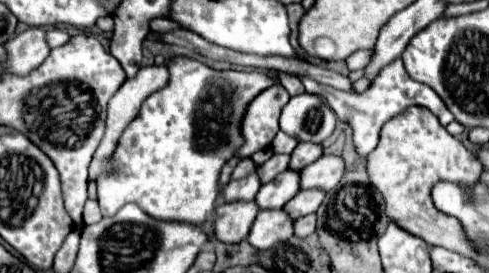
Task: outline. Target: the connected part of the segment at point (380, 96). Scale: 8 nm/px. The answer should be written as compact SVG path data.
M394 59L390 65L382 67L380 69L382 73L376 75L374 79L374 85L366 91L366 93L342 93L330 85L322 85L318 81L312 81L310 77L306 75L298 75L298 79L302 81L302 85L306 87L308 93L314 93L314 95L320 95L324 99L328 99L328 105L332 107L332 111L338 115L340 121L348 123L354 131L354 145L356 145L356 151L360 155L368 155L376 145L378 145L378 133L382 129L382 125L386 121L390 121L392 117L400 115L404 109L412 107L412 105L418 105L418 107L426 107L428 111L432 111L440 125L446 127L450 121L454 121L454 115L446 109L446 105L442 103L442 99L428 87L428 85L422 85L418 81L414 81L406 69L404 69L404 63L402 59Z

